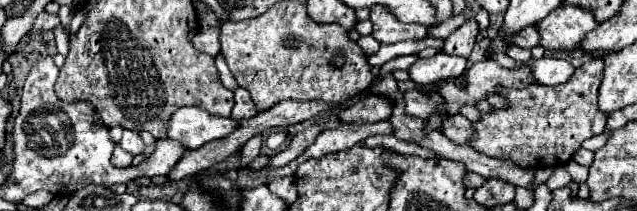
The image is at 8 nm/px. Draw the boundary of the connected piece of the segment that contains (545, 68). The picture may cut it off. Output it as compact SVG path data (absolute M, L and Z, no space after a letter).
M493 53L493 59L501 67L529 67L533 71L533 77L541 85L559 85L567 81L573 75L573 65L565 59L555 59L555 57L541 57L541 59L529 59L529 61L515 61L507 53Z

